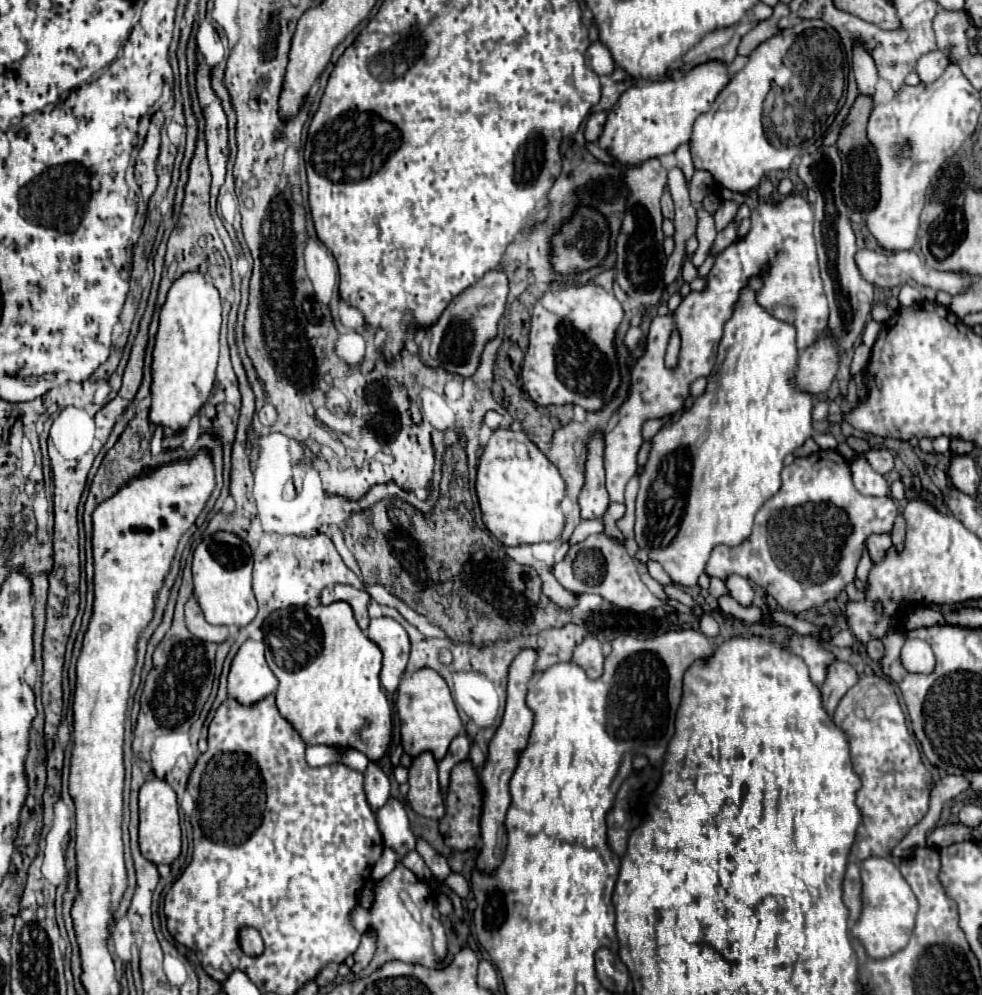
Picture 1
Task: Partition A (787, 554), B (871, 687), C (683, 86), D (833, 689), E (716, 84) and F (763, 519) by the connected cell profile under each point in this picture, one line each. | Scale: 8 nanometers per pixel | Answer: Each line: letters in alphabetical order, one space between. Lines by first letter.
A F
B
C E
D

